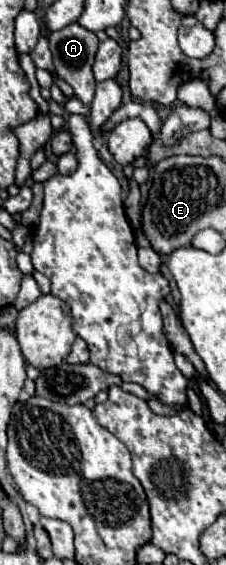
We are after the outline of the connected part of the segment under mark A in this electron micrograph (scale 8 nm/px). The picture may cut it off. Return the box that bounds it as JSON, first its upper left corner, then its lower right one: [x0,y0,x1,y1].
[49,22,99,104]

